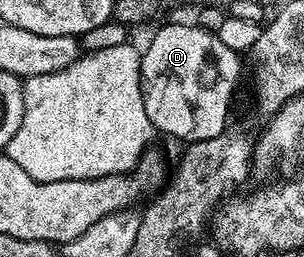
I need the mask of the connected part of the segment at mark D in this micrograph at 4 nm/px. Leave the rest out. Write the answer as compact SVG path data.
M170 23L162 26L152 37L148 47L144 47L140 59L140 86L142 87L143 107L153 128L176 137L180 143L191 143L202 139L214 139L229 124L228 104L232 92L240 81L241 54L222 47L211 28L199 29L196 25Z

